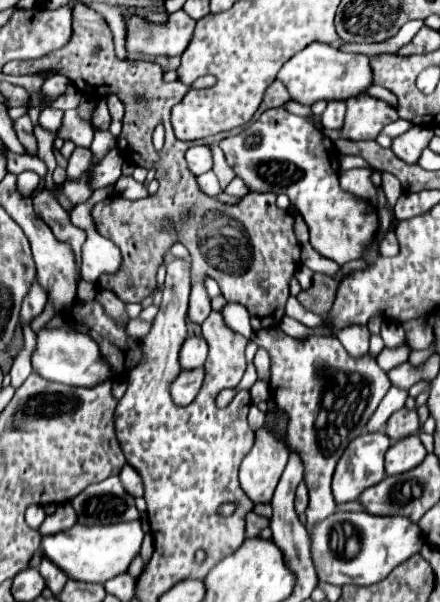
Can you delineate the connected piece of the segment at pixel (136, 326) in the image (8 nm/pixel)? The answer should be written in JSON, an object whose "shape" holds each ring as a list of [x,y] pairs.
{"shape":[[[142,318],[130,320],[130,324],[128,324],[128,334],[130,334],[132,338],[144,338],[146,332],[148,332],[148,328],[150,328],[150,324],[152,324],[152,322],[146,322],[146,320],[142,320]]]}

